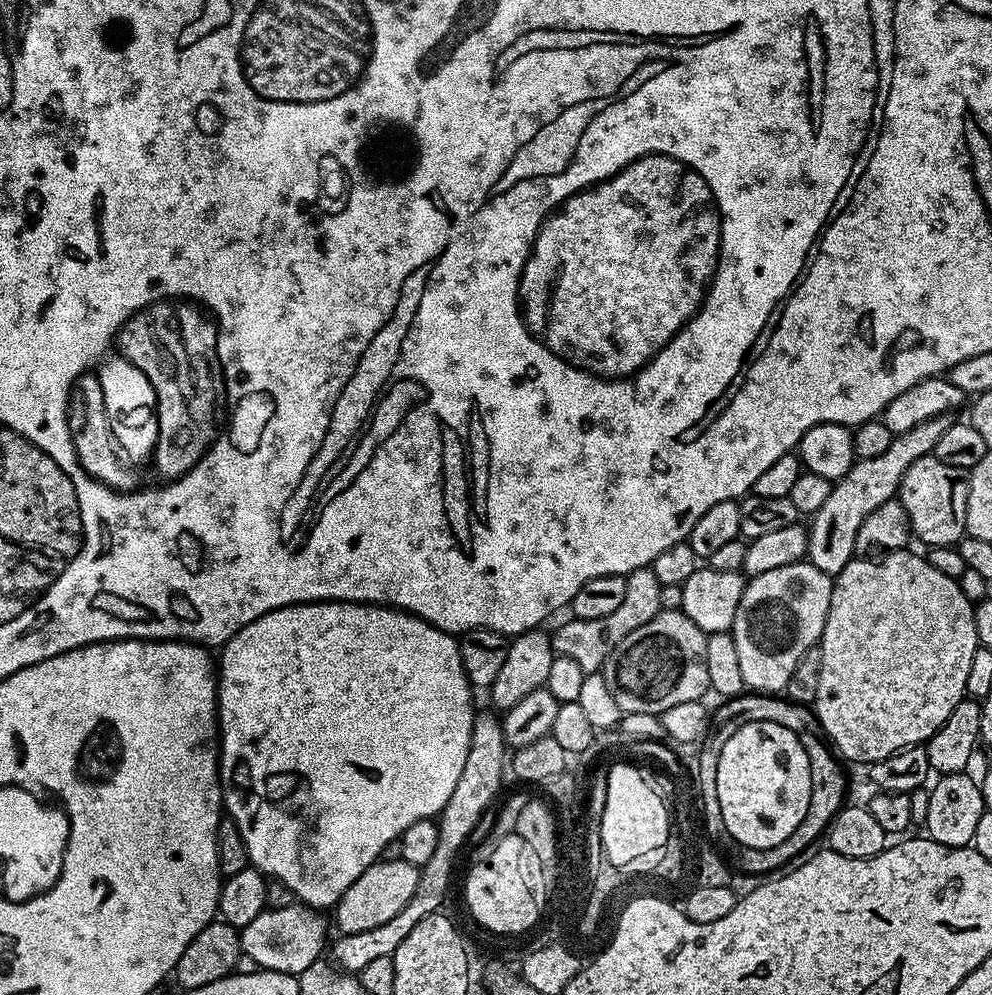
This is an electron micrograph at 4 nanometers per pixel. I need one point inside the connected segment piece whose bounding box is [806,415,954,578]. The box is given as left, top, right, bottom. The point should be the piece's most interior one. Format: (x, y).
(832, 535)

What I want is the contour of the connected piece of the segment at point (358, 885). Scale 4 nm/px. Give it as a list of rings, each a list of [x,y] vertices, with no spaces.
[[[377,860],[348,887],[346,894],[342,894],[340,901],[334,905],[339,931],[346,935],[358,934],[389,922],[410,901],[418,886],[419,876],[420,869],[405,860]]]

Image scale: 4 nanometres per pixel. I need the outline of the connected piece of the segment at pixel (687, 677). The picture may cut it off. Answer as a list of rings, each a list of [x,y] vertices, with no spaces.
[[[661,610],[646,622],[646,626],[638,626],[634,634],[626,634],[626,638],[610,650],[602,669],[606,686],[610,688],[610,694],[614,694],[614,702],[618,702],[621,713],[657,715],[681,702],[700,700],[703,692],[709,691],[706,674],[708,637],[709,633],[694,626],[683,610]]]

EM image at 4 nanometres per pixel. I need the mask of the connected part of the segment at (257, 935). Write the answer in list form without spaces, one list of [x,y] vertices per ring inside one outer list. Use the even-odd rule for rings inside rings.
[[[299,902],[281,908],[265,908],[250,926],[239,929],[240,950],[255,962],[257,969],[282,971],[299,977],[311,964],[321,959],[320,951],[324,948],[324,939],[328,936],[328,924],[324,921],[325,913],[309,908]]]

